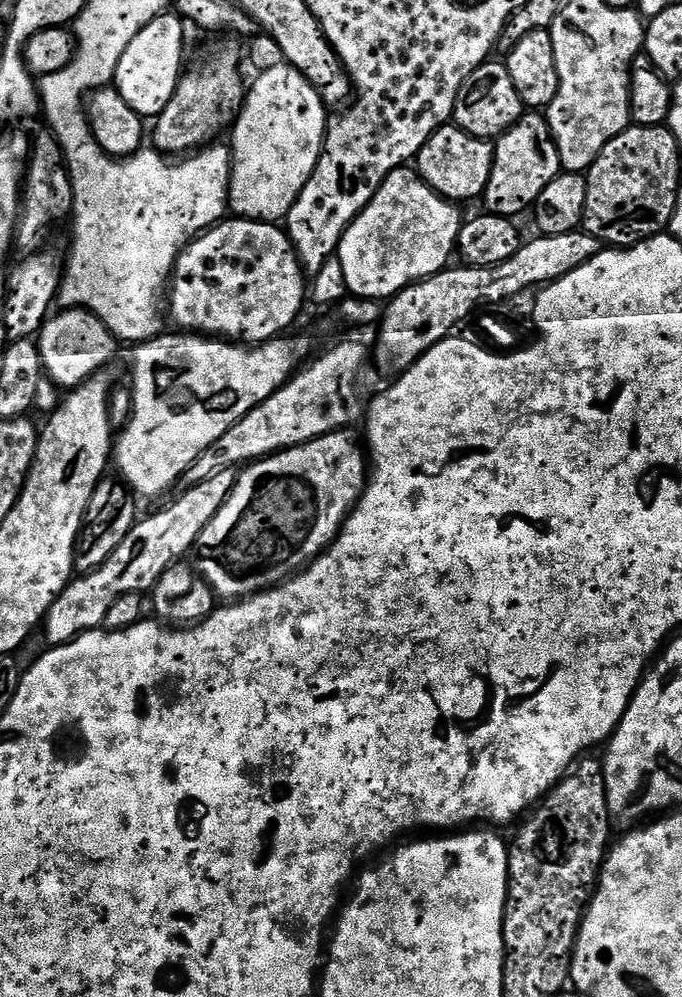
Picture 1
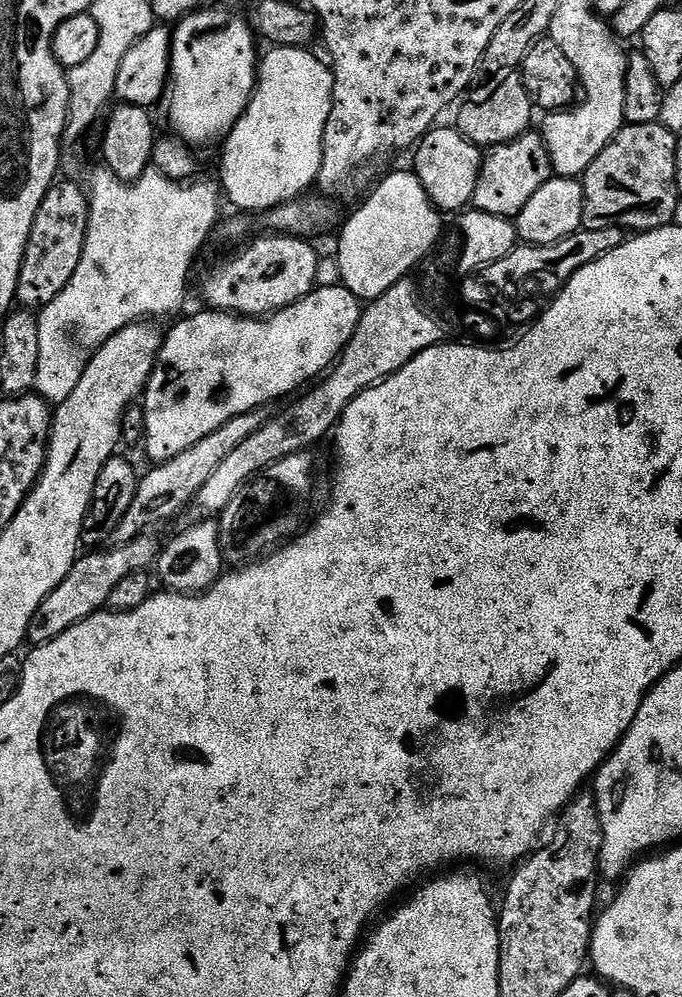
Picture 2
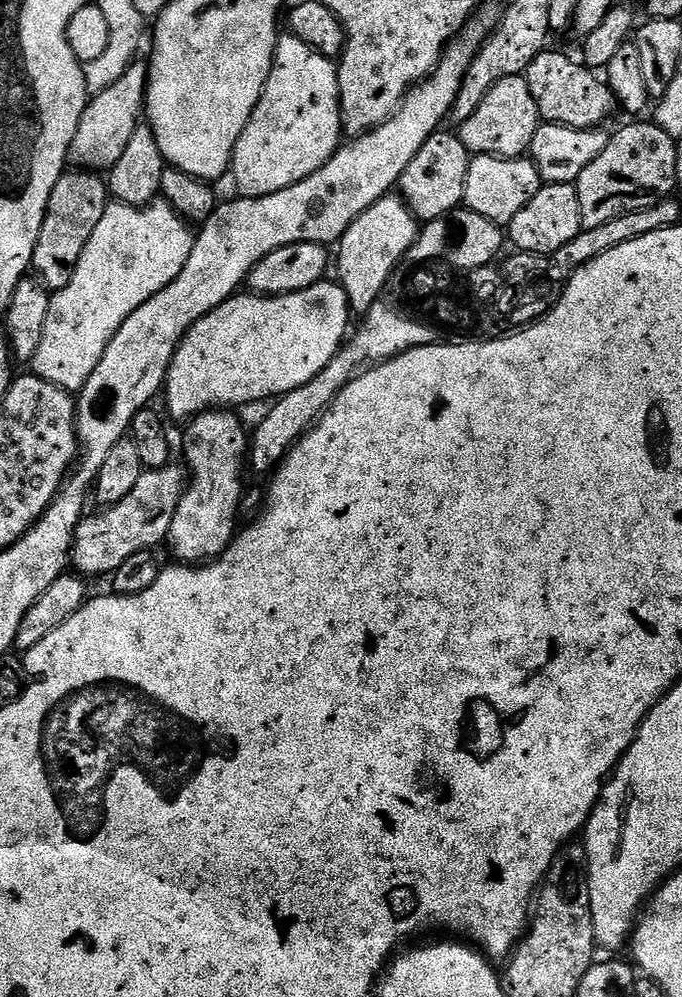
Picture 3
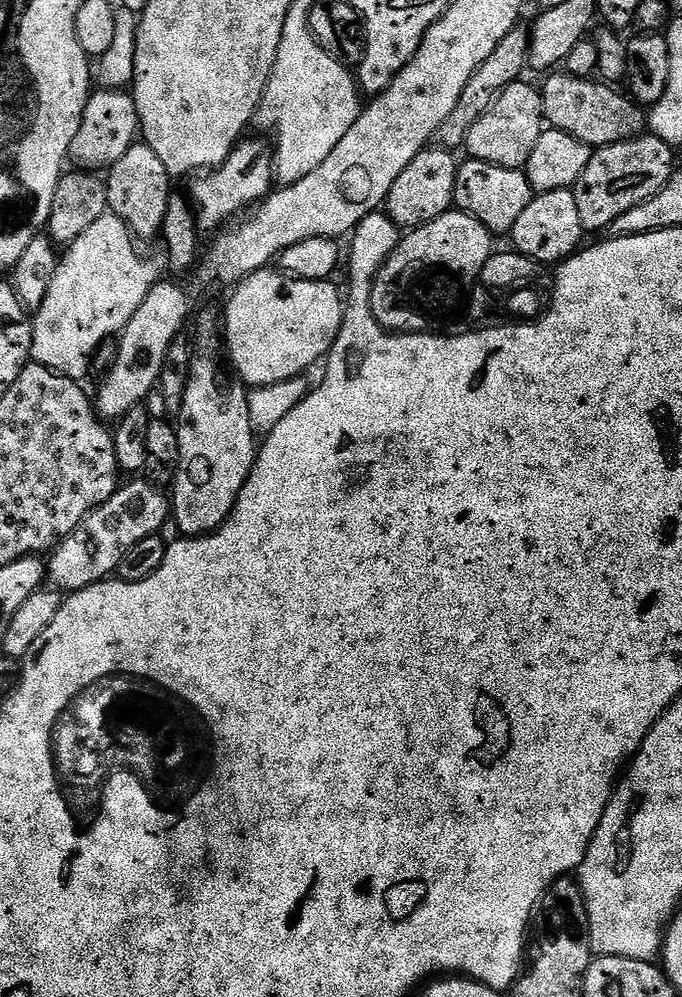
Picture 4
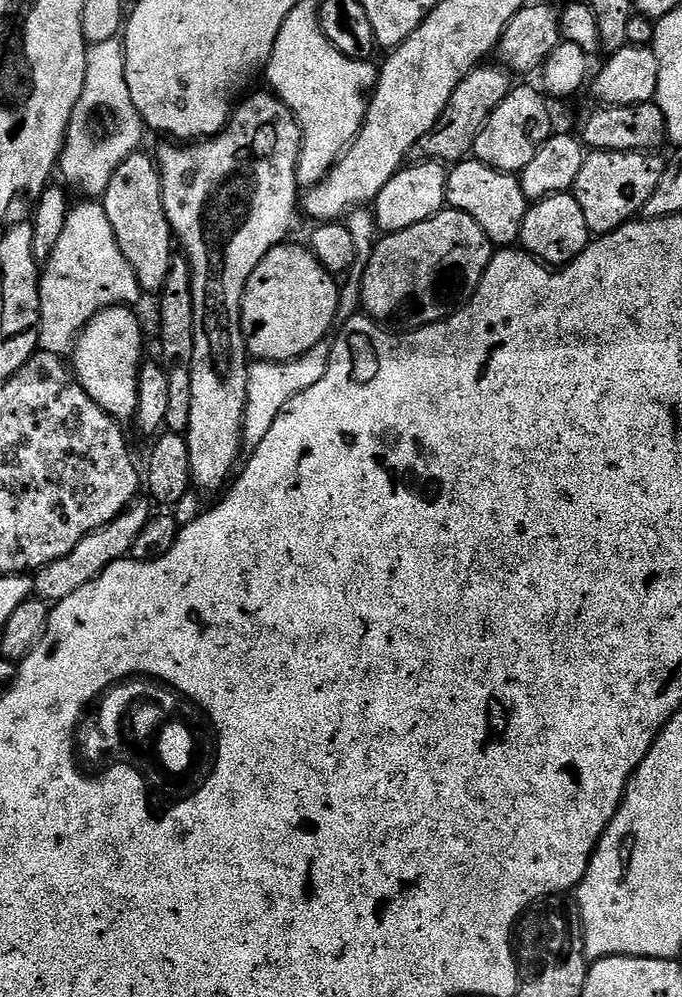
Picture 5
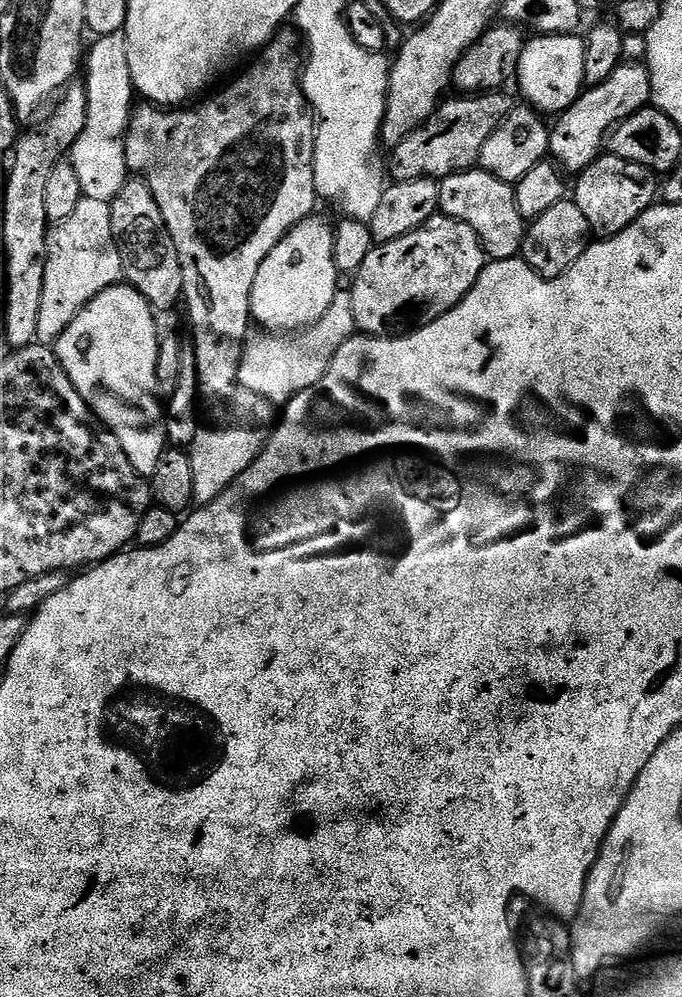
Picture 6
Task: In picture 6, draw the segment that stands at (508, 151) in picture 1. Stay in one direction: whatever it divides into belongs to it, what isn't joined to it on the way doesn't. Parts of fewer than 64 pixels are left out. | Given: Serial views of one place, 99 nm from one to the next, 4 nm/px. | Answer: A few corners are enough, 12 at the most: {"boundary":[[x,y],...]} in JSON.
{"boundary":[[477,166],[439,181],[440,212],[492,260],[521,255],[516,189]]}

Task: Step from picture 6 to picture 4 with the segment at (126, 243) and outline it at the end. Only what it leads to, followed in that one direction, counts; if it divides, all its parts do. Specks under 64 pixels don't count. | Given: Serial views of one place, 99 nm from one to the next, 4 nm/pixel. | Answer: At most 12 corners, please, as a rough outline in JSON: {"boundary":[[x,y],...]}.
{"boundary":[[148,144],[107,169],[107,211],[133,237],[163,233],[174,180]]}

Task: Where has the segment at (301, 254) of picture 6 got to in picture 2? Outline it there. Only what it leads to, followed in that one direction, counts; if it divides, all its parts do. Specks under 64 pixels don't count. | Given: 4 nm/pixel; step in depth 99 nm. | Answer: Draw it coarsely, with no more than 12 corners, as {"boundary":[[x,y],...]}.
{"boundary":[[336,284],[166,332],[142,448],[164,464],[327,373],[362,304]]}

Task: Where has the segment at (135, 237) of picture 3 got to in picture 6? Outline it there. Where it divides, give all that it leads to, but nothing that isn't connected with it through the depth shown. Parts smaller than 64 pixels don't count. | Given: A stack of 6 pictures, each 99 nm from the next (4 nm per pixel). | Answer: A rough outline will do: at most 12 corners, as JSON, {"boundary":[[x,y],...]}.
{"boundary":[[82,198],[48,233],[35,343],[124,280],[111,204]]}

